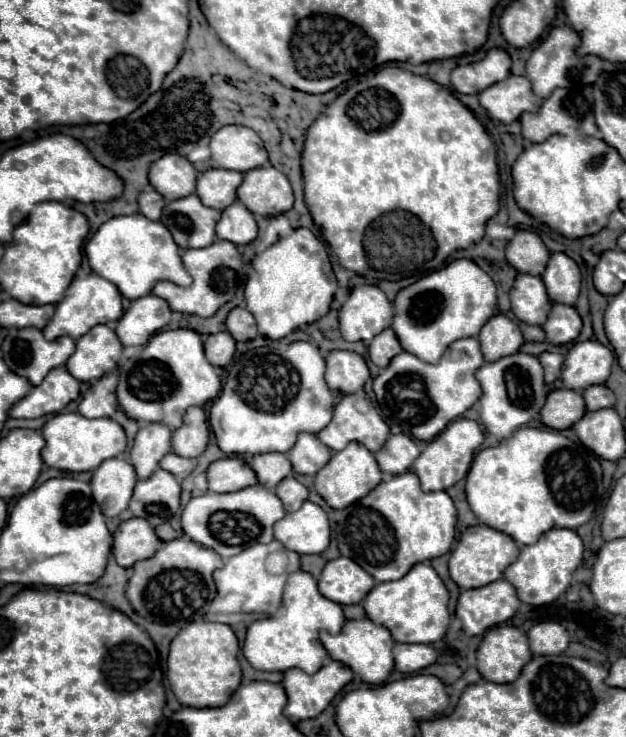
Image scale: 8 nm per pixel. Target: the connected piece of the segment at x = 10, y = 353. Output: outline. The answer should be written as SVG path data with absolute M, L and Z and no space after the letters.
M10 328L8 336L2 342L2 358L4 358L4 362L8 364L8 368L12 372L16 372L18 376L28 378L36 386L44 380L44 376L52 368L66 364L66 360L74 352L74 346L76 346L76 342L70 336L62 336L62 338L56 338L52 342L48 342L42 336L42 332L36 330L36 328Z

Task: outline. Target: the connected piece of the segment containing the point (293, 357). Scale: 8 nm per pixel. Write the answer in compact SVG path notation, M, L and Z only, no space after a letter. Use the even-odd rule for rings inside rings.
M270 342L270 346L250 348L244 354L236 356L236 360L228 370L226 384L223 384L220 396L214 400L208 418L218 448L228 456L288 452L294 446L296 436L300 432L318 434L322 428L326 428L332 418L334 400L324 380L324 368L326 368L324 358L320 356L318 346L312 342L292 342L292 344Z

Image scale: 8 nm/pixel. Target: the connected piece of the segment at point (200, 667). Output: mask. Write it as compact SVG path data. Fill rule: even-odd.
M190 622L178 632L170 644L168 654L168 682L182 706L210 708L224 706L230 694L240 686L240 664L238 664L238 638L228 624L216 622Z

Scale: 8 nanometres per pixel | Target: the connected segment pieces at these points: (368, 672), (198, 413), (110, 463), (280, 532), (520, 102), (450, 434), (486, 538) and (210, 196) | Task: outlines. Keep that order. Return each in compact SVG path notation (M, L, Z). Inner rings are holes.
M368 618L346 620L340 634L334 636L334 634L322 632L320 642L326 648L330 658L350 666L350 670L354 670L354 674L360 676L366 684L384 684L394 668L394 658L392 658L392 648L396 644L394 638L390 636L390 632L384 626L378 626L378 624L370 622Z
M194 406L186 410L184 422L172 432L172 450L184 458L196 458L206 450L208 422L202 408Z
M110 458L92 472L90 484L94 490L94 500L102 508L102 514L106 518L118 516L128 508L128 502L132 498L136 484L134 466L128 460Z
M306 500L300 510L274 524L274 538L298 554L322 554L330 544L328 516L318 504Z
M510 76L494 86L488 86L478 94L480 106L492 120L510 124L520 118L522 112L532 112L542 106L542 100L530 90L526 76Z
M458 418L454 422L450 422L446 426L446 430L442 434L438 434L426 448L424 452L414 460L414 472L420 478L422 490L424 492L432 492L432 490L448 490L450 486L454 486L456 482L460 482L472 460L476 450L480 448L480 444L484 442L484 434L480 430L480 426L474 420L468 418Z
M470 526L462 532L460 542L456 546L456 550L450 554L448 560L448 568L450 568L450 578L460 586L460 588L480 588L486 586L494 580L500 580L506 566L510 566L516 558L518 558L520 546L504 532L494 530L490 526Z
M210 168L200 174L196 182L196 194L204 206L224 210L236 200L236 188L242 182L242 174L224 168Z

